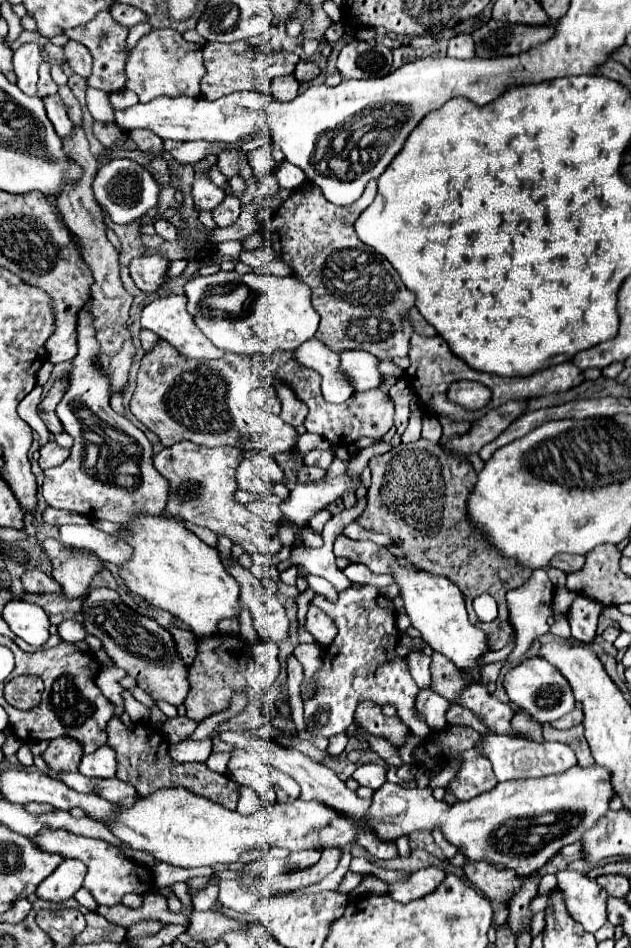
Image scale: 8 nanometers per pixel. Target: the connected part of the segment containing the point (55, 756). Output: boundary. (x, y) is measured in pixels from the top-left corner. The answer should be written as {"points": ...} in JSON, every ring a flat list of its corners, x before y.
{"points":[[53,738,43,752,43,758,49,766,53,766,57,772,71,772,77,770,83,756,81,742,75,742,75,738]]}

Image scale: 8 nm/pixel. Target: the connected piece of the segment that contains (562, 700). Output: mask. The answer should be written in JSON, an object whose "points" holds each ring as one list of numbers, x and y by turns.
{"points":[[539,656,527,658,521,664,509,668,505,674,503,686,507,690,509,700,521,710,529,712,539,722,553,722,575,708,575,698,573,698,569,682,561,676,561,672,555,666,551,666,547,660]]}

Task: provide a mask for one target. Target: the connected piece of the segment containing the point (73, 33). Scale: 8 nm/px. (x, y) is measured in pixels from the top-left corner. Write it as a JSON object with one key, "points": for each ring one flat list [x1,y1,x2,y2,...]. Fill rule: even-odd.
{"points":[[103,10,97,14,95,20,83,24,83,26,77,26,77,28,71,28,71,30,65,30,63,32,69,40,75,40,83,46,89,48,91,56,93,56,93,66,91,78,87,80,89,86,95,86,103,92,117,92,117,90,123,90,125,88,125,82,127,82,127,76,125,76,125,62,127,62,127,28,117,24,111,16,109,10],[101,32,105,32,105,38,101,38]]}

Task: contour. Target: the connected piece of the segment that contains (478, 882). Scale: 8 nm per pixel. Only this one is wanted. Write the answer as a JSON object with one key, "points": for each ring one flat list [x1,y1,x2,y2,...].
{"points":[[467,862,463,874,479,892,495,902,507,902,509,896,523,886,523,878,513,870,497,870,487,862]]}

